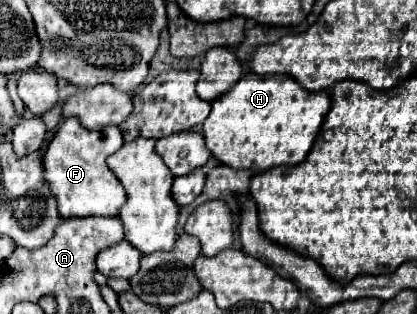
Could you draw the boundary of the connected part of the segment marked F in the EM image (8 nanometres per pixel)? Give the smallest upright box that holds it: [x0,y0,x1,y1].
[44,119,126,219]

